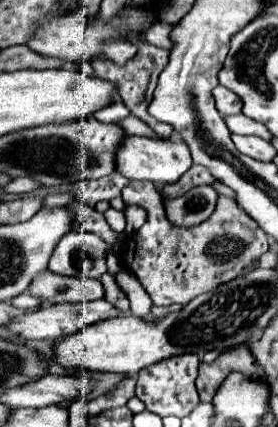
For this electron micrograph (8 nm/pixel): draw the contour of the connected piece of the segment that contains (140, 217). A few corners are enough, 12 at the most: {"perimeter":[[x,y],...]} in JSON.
{"perimeter":[[137,205],[125,209],[125,233],[137,233],[147,213]]}

